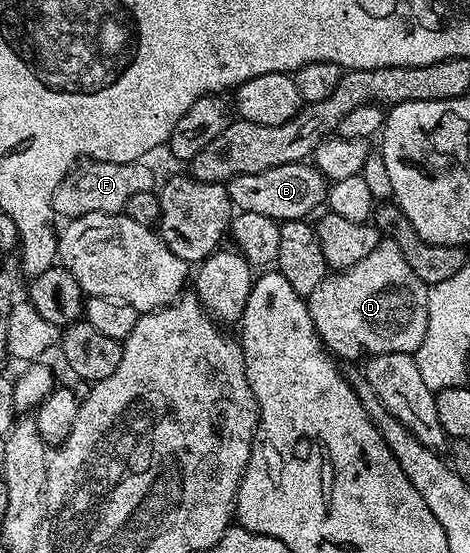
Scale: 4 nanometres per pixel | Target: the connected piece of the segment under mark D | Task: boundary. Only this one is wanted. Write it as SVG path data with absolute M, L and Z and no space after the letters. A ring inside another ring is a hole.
M389 239L379 240L376 251L372 251L356 263L356 267L348 267L341 271L331 272L312 291L308 298L310 314L314 330L317 331L322 344L335 358L346 363L358 363L385 353L409 353L413 355L424 343L424 331L428 331L428 295L430 290L408 267L408 259L400 255L400 247Z

